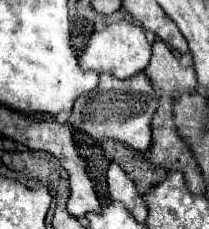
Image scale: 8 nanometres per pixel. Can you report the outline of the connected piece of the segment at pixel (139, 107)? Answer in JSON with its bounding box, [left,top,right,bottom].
[68,72,158,152]

